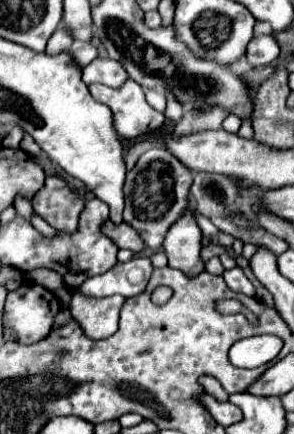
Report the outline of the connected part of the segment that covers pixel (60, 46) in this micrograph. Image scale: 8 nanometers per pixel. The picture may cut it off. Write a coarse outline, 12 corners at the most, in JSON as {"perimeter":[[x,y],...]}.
{"perimeter":[[59,29],[51,35],[47,49],[49,53],[69,51],[73,39],[67,31]]}

